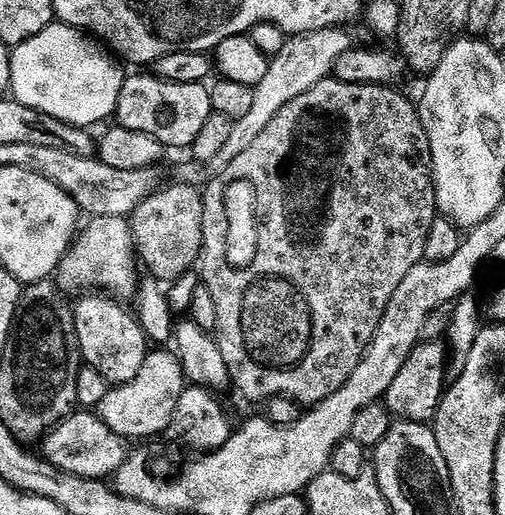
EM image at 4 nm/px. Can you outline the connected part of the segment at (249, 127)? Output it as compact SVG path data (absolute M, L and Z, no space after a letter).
M329 26L286 38L283 47L268 62L263 78L254 87L255 96L250 112L234 120L230 138L221 151L212 158L214 164L211 163L207 166L195 161L181 163L174 175L171 176L172 180L196 188L206 186L213 174L216 174L218 170L224 170L235 157L239 157L240 153L252 146L252 142L259 137L259 134L263 133L263 130L267 129L267 125L271 123L272 118L279 113L280 109L283 109L283 105L290 104L291 101L295 101L295 97L307 93L307 89L319 85L319 81L332 76L335 61L351 47L347 32L349 31L340 26Z

